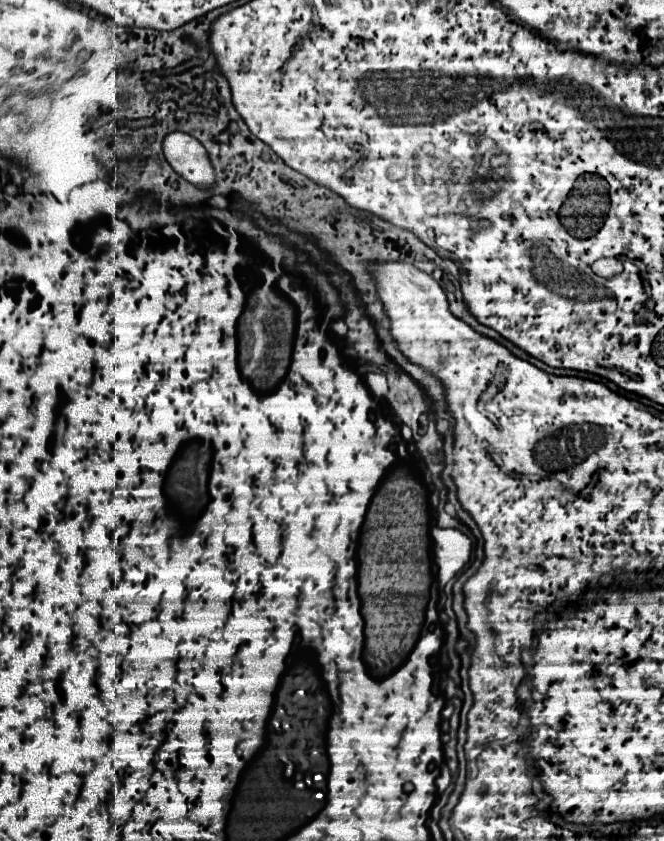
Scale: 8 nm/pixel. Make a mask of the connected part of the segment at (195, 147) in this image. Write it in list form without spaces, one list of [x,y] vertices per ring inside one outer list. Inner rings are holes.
[[[169,132],[163,138],[163,154],[167,162],[173,166],[177,174],[181,174],[187,182],[195,186],[211,186],[215,182],[215,174],[211,162],[207,158],[207,150],[185,132]]]

